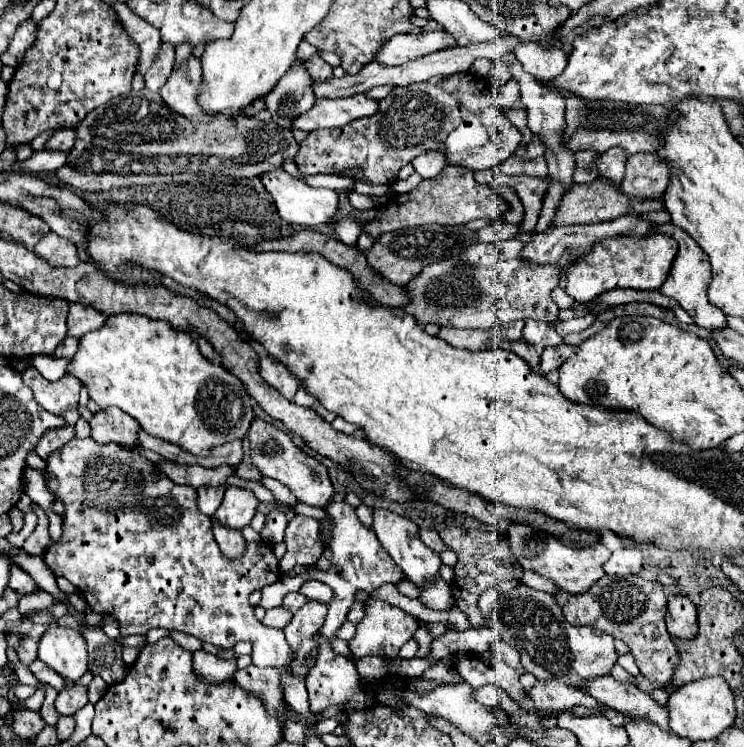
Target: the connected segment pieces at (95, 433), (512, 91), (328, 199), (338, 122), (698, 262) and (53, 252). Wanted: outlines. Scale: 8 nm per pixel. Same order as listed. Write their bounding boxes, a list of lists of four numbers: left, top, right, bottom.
[[89,406,141,446],[497,80,519,110],[261,170,339,226],[293,94,379,130],[647,224,727,332],[35,232,77,268]]

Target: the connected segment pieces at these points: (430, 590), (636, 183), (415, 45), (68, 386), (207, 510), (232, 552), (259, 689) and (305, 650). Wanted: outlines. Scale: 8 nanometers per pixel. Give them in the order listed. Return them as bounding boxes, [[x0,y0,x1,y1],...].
[[419,580,455,610],[621,154,669,198],[375,30,455,66],[21,366,81,426],[197,486,225,516],[213,524,247,558],[233,668,285,714],[283,600,327,678]]

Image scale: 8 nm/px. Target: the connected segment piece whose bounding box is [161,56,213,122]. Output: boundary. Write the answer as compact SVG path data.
M191 56L187 64L183 64L179 70L173 70L167 84L161 88L161 98L187 120L209 122L209 116L213 114L209 110L203 110L203 106L197 106L201 80L201 62Z

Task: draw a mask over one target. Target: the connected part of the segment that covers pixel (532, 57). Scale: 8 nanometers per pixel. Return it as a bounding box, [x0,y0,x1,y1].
[515,42,567,86]

